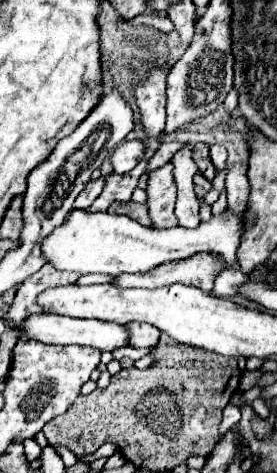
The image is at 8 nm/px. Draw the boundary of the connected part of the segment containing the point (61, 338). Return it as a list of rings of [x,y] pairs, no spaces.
[[[32,314],[32,318],[24,318],[24,324],[20,324],[20,330],[24,336],[30,336],[44,344],[84,344],[84,346],[94,346],[98,350],[108,350],[108,352],[128,344],[128,332],[120,324],[80,320],[80,318],[68,318],[68,316],[56,316],[56,314]]]

